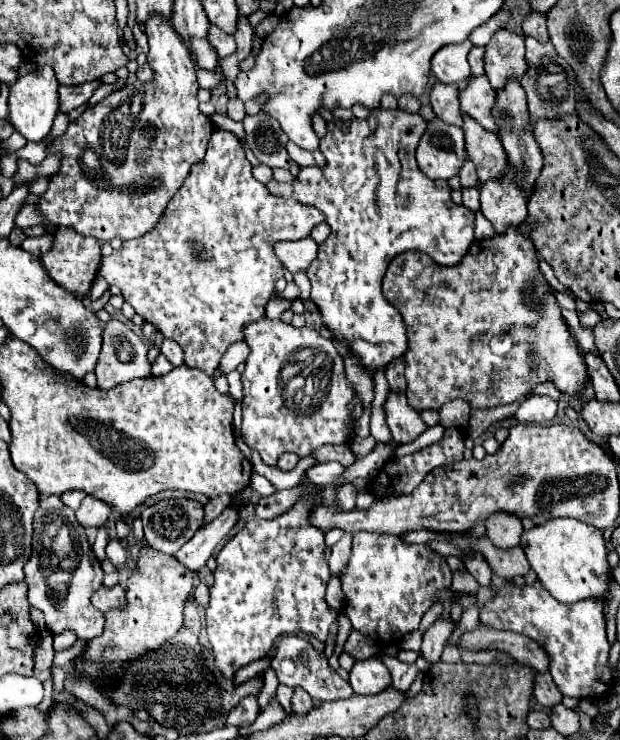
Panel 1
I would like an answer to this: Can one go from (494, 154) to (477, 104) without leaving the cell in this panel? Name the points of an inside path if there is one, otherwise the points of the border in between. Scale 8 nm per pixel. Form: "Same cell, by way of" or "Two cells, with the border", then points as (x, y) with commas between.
Two cells, with the border (464, 114), (471, 116), (484, 130), (497, 134)

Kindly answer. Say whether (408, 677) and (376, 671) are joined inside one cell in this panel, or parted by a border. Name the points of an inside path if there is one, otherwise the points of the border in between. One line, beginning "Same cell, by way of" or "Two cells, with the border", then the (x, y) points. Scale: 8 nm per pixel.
Two cells, with the border (378, 656), (378, 658), (386, 665), (386, 668), (388, 668), (388, 670), (390, 671), (391, 685)

